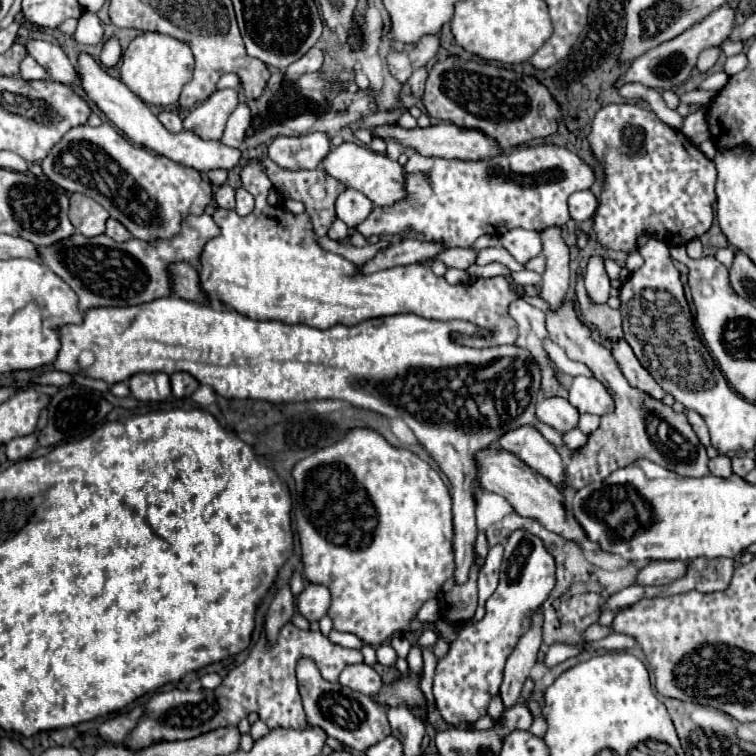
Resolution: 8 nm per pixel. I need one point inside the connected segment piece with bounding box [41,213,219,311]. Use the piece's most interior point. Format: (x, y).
(113, 274)

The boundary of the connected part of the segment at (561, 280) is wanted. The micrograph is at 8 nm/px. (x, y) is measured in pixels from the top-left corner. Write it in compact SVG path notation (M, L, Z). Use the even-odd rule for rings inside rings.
M559 227L541 231L543 253L547 257L547 269L541 281L541 295L551 307L559 307L569 289L569 249L561 239Z

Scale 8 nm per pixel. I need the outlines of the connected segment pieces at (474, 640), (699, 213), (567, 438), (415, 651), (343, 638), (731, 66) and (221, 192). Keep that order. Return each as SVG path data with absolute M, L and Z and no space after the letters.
M515 531L505 543L505 555L501 563L499 587L487 599L487 613L475 623L475 629L459 629L449 653L439 659L433 681L435 707L449 725L475 723L487 713L489 701L499 693L503 681L503 667L511 655L517 639L527 631L529 619L543 605L549 591L555 585L555 559L547 551L545 543L529 533Z
M613 103L597 111L587 141L595 161L605 169L601 201L593 219L593 229L599 245L629 253L637 249L637 239L647 235L667 243L667 247L679 247L709 231L713 223L717 167L681 131L665 125L653 111L631 103Z
M571 429L563 435L563 443L569 447L569 449L579 449L583 443L587 441L587 435L581 433L579 429Z
M413 645L409 655L407 655L407 663L409 663L409 669L417 671L417 673L423 673L423 657L421 657L421 647L419 645Z
M331 631L329 639L331 639L333 643L339 643L339 645L343 645L343 647L353 647L353 649L361 649L361 645L363 645L363 641L361 641L359 637L355 637L355 635L351 635L351 633Z
M739 53L739 55L727 57L727 63L725 63L725 73L727 73L727 75L735 75L735 73L743 71L745 67L747 67L747 55L745 55L745 53Z
M227 183L215 191L215 203L221 209L235 209L235 189Z

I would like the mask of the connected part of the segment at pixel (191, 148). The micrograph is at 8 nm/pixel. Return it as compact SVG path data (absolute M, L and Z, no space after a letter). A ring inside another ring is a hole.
M79 53L77 57L77 81L83 89L83 93L89 97L89 101L93 101L105 115L107 119L121 129L133 143L143 145L179 165L191 167L199 173L209 173L213 169L225 169L231 171L239 165L241 159L241 151L223 145L221 141L203 141L199 139L195 133L191 131L179 131L179 133L169 133L159 119L151 113L151 109L137 97L133 95L117 77L113 77L103 65L99 65L89 53Z

